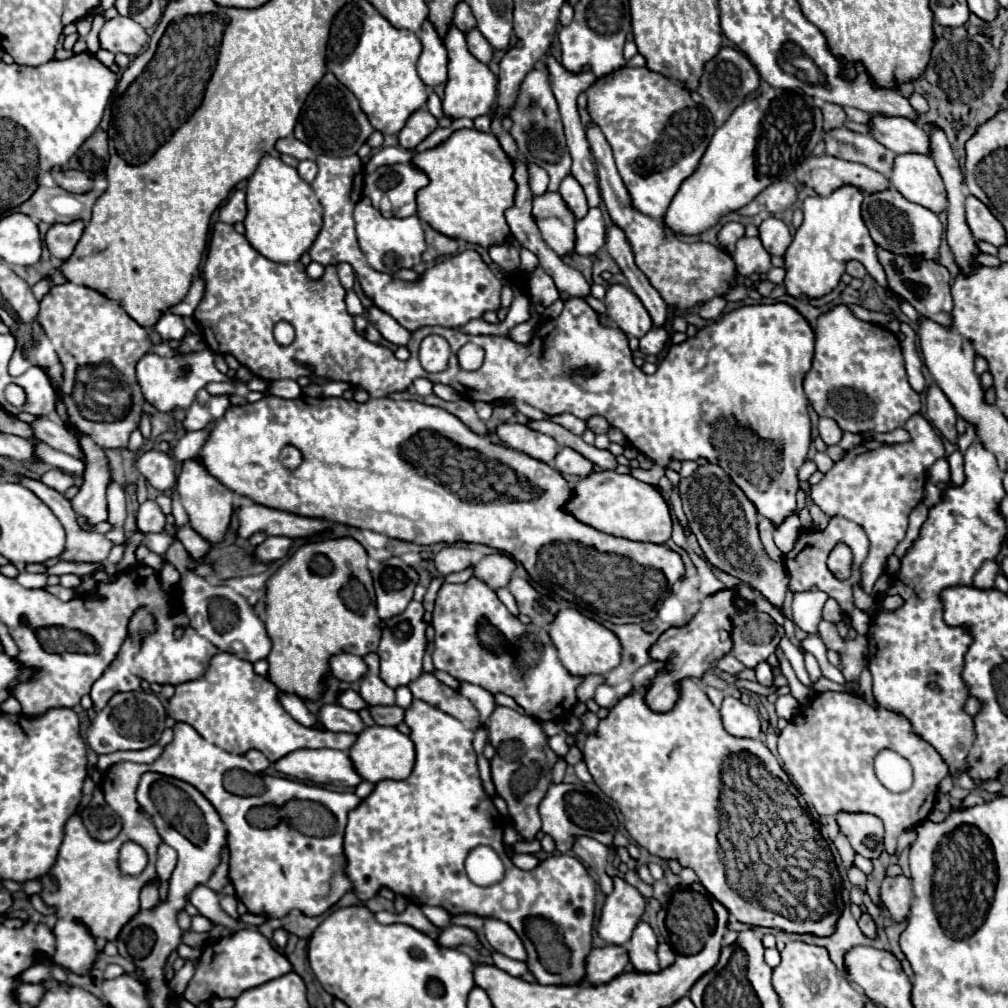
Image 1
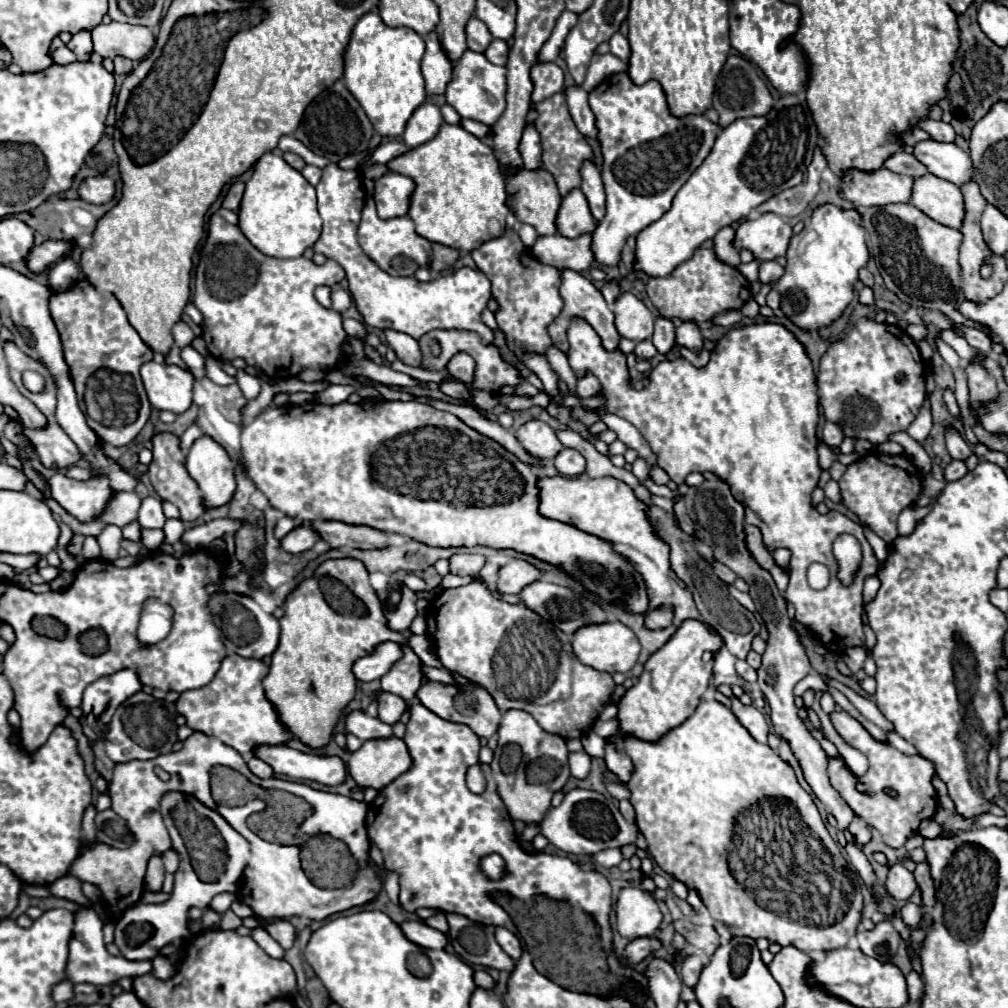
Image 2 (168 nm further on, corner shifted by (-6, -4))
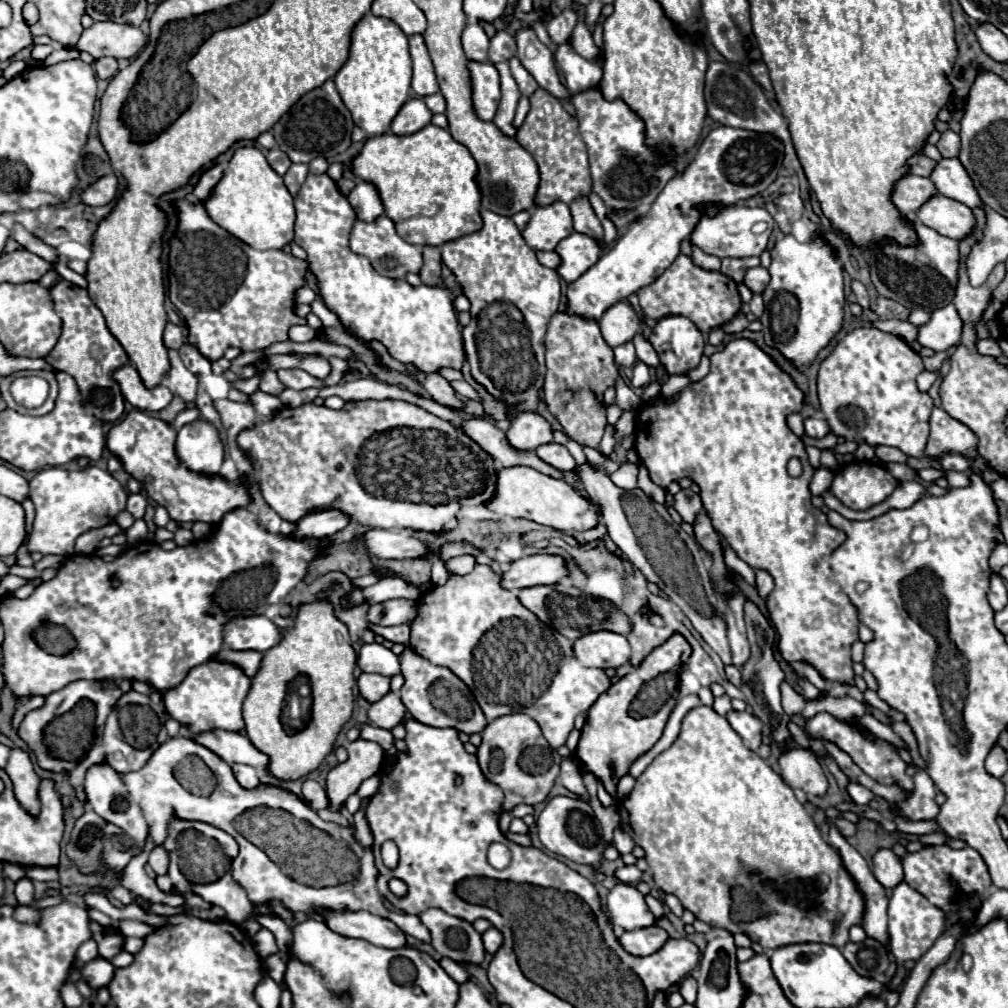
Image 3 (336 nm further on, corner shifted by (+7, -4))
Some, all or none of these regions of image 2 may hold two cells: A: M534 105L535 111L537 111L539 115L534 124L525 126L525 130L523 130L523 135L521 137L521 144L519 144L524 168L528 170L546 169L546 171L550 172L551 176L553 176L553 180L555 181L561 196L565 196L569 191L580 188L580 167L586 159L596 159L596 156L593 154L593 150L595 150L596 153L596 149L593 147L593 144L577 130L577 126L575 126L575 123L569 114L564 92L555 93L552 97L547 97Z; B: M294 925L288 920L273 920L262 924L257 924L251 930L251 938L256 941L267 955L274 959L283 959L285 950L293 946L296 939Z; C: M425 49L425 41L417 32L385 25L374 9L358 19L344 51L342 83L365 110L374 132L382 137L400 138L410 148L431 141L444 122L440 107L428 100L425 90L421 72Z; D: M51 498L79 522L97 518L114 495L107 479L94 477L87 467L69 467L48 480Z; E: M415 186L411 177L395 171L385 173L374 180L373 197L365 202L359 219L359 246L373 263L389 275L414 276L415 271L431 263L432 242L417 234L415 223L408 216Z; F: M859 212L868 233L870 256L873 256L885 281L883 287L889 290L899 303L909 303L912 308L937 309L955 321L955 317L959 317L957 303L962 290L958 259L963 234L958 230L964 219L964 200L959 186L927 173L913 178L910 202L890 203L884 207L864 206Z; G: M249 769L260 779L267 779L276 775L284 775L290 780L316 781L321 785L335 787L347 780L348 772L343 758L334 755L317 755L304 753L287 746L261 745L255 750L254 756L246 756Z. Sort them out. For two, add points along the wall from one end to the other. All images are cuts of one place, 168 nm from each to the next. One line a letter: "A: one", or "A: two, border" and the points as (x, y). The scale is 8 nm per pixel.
A: two, border (534, 124), (534, 129), (538, 133), (540, 140), (542, 167)
B: two, border (265, 925), (263, 928), (285, 949)
C: two, border (427, 101), (423, 102), (410, 115), (401, 137)
D: two, border (63, 471), (70, 478), (78, 480), (85, 480), (92, 476)
E: two, border (372, 197), (376, 212), (382, 218), (407, 216)
F: two, border (910, 202), (934, 220), (957, 230)
G: two, border (253, 756), (261, 758), (274, 773)

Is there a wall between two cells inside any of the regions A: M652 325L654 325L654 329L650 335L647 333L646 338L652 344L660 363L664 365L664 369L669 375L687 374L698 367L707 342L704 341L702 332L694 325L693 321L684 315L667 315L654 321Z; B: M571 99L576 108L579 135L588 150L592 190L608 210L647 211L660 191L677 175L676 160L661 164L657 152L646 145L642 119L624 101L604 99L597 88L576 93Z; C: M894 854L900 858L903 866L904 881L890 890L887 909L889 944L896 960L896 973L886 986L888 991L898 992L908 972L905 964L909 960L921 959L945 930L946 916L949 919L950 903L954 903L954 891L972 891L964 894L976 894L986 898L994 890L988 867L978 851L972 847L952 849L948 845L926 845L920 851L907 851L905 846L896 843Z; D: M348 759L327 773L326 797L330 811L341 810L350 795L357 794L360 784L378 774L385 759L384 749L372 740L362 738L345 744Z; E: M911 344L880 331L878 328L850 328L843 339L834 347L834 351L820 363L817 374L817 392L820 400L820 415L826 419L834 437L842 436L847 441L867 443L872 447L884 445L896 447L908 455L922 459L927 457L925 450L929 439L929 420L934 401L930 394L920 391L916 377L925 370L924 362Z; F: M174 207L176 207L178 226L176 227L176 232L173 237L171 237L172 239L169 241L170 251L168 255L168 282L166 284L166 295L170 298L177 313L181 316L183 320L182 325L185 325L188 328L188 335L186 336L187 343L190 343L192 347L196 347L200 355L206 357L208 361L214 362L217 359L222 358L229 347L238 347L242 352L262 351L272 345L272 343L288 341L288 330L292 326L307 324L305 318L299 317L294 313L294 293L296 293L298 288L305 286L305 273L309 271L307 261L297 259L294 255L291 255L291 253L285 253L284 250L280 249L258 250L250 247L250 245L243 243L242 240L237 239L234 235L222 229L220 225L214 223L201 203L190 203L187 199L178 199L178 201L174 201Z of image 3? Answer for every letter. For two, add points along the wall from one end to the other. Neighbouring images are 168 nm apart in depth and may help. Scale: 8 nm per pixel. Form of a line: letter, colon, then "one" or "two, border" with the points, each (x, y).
A: one
B: one
C: two, border (904, 881), (921, 892), (933, 904), (947, 912)
D: one
E: one
F: one

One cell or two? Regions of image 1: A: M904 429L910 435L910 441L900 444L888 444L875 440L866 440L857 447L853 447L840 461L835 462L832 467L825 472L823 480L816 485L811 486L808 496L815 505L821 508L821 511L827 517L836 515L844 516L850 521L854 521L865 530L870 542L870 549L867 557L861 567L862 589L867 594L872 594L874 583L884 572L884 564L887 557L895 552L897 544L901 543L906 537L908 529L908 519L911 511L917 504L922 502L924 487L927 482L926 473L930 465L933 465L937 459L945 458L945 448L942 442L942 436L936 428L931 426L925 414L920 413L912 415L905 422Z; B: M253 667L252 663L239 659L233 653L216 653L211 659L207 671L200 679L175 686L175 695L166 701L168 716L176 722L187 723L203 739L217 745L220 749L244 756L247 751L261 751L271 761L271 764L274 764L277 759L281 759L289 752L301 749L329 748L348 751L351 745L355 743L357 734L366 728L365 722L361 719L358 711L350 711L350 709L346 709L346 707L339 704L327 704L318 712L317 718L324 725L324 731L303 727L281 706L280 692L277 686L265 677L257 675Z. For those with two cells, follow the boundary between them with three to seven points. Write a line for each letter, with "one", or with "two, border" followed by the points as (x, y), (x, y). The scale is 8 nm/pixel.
A: one
B: two, border (325, 730), (352, 732), (356, 735)

